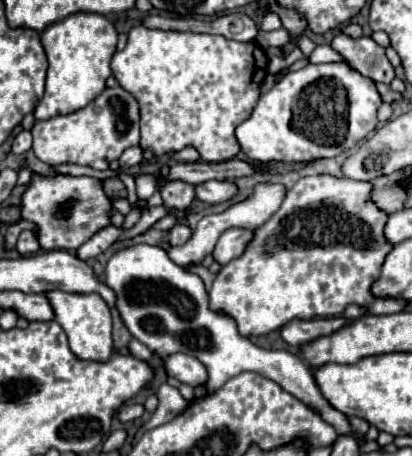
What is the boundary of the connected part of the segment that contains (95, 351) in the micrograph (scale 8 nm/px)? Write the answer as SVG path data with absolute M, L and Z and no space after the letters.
M62 290L48 292L46 296L50 298L54 308L56 314L54 320L66 332L70 350L76 354L76 358L90 362L108 362L110 356L114 354L114 344L112 344L112 316L106 302L98 294L70 294Z

